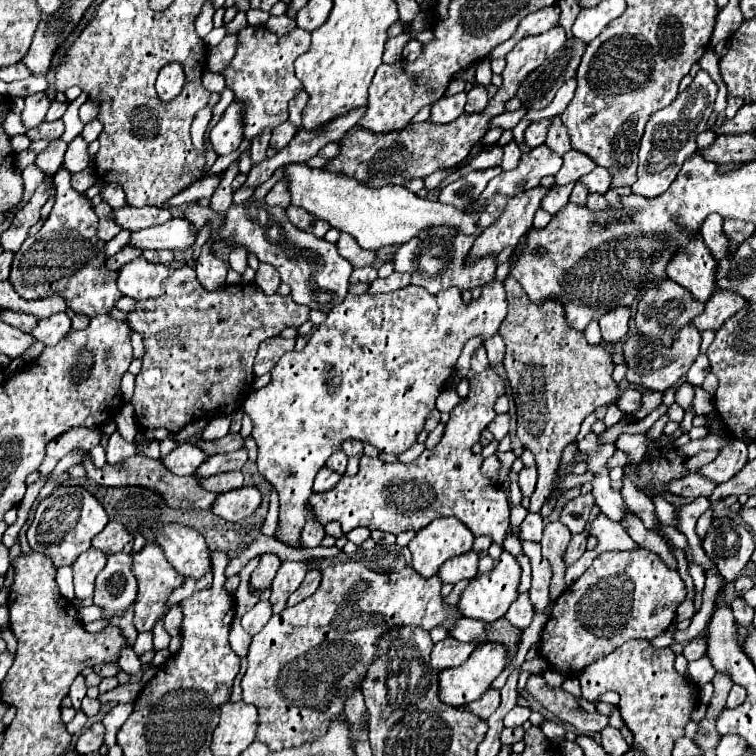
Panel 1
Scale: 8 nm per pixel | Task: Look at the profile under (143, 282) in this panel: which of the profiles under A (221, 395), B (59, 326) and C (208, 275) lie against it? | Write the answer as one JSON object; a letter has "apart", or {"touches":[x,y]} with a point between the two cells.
{"A":{"touches":[161,290]},"B":"apart","C":"apart"}

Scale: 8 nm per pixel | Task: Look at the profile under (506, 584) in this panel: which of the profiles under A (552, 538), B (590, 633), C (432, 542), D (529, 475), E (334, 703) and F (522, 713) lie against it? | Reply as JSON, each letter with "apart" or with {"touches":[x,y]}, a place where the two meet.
{"A":"apart","B":"apart","C":"apart","D":"apart","E":{"touches":[459,609]},"F":"apart"}

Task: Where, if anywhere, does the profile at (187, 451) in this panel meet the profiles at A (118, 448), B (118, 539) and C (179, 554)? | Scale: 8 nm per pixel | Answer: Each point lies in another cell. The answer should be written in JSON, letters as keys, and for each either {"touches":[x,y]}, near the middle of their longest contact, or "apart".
{"A":"apart","B":"apart","C":"apart"}

